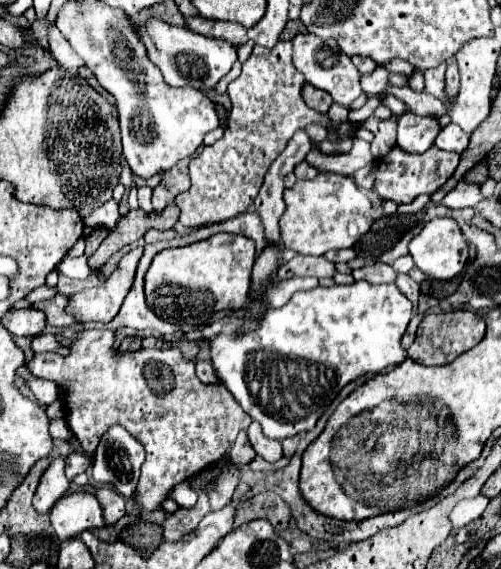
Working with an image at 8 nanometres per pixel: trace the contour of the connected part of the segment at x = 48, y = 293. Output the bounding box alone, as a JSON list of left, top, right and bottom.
[26,286,58,302]

